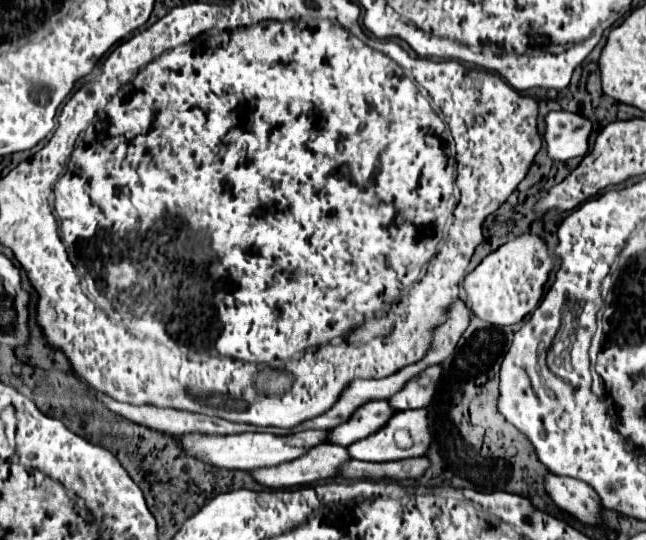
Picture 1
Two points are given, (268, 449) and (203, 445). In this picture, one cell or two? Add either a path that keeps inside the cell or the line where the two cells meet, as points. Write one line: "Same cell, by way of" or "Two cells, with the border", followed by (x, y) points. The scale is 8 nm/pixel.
Same cell, by way of (264, 454)

